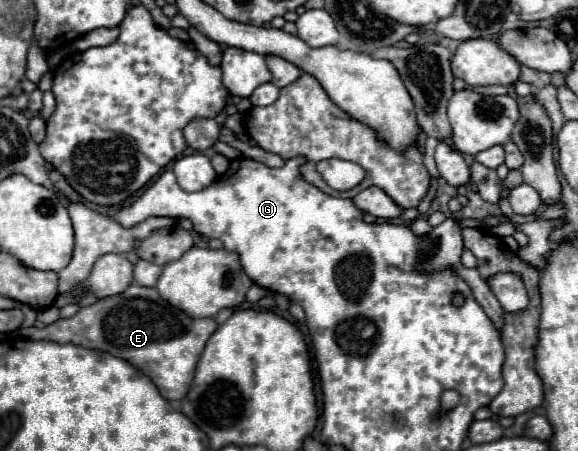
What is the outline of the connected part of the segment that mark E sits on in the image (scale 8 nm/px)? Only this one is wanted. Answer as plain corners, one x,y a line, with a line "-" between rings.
132,283
124,293
104,297
90,307
82,307
70,319
58,319
56,323
46,325
42,329
28,327
20,333
26,339
74,343
86,349
100,349
114,357
126,359
144,375
150,375
158,391
162,391
162,397
172,401
182,399
188,393
190,383
194,379
196,363
216,327
218,325
212,317
190,317
184,311
172,307
168,301
164,301
154,287
142,287

